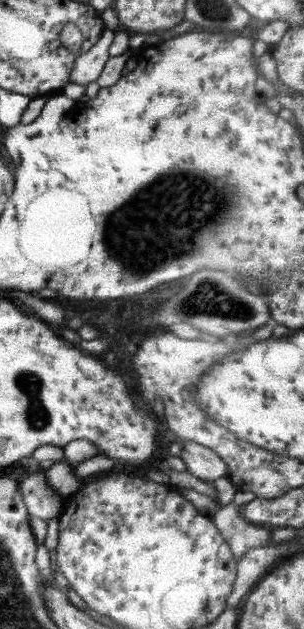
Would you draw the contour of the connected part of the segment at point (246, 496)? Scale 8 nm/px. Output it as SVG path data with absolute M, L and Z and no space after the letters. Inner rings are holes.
M237 491L235 499L227 506L219 505L212 518L237 562L250 548L267 545L271 541L270 527L249 522L239 513L241 505L247 505L255 498L253 493Z

